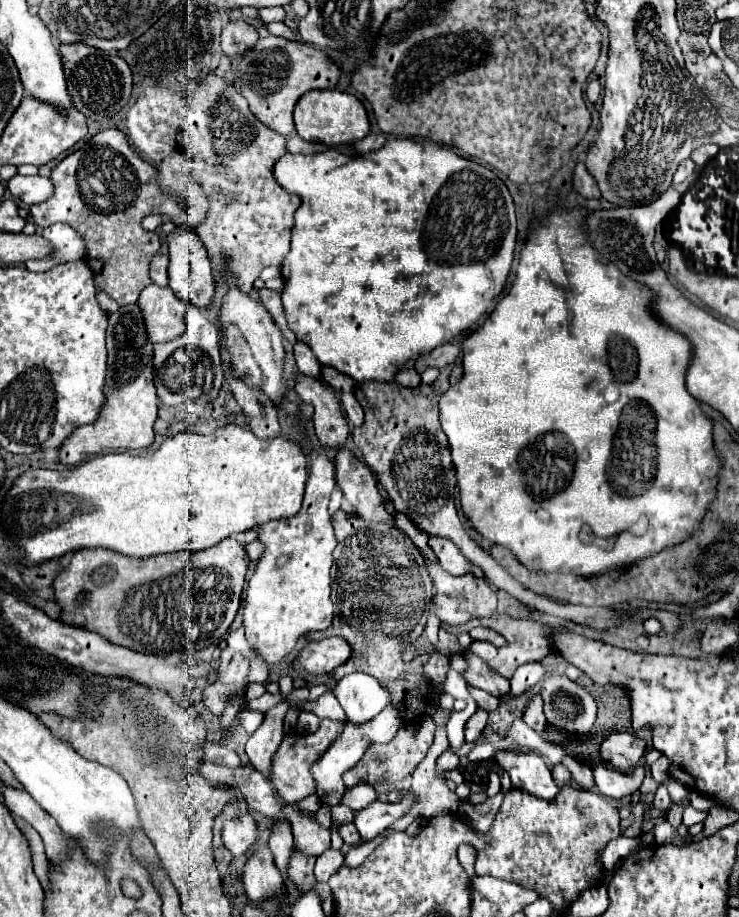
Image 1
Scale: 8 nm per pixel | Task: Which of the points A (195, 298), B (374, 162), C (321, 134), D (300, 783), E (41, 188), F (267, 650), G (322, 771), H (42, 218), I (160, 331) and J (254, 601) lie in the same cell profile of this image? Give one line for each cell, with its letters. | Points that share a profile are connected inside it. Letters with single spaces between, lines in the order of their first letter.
A
B
C
D
E
F J
G
H
I

